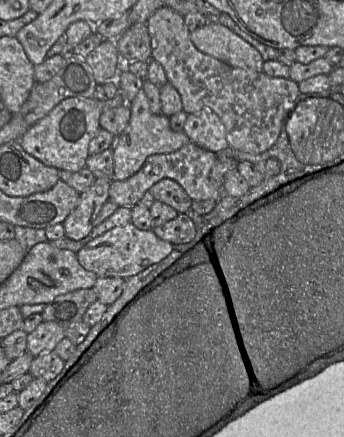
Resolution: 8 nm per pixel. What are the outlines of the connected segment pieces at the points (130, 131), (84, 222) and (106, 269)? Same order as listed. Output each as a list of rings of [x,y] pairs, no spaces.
[[[141,88],[129,103],[131,116],[124,131],[115,137],[113,146],[114,172],[113,179],[125,180],[135,174],[148,156],[153,154],[172,153],[190,142],[184,132],[175,132],[170,128],[169,117],[153,114],[149,109],[147,96]]]
[[[96,178],[92,186],[80,194],[77,206],[62,223],[66,237],[80,240],[90,234],[95,227],[93,221],[99,210],[109,200],[111,181],[107,178]]]
[[[129,222],[124,226],[114,227],[92,239],[76,254],[79,264],[84,269],[94,272],[98,277],[126,279],[138,274],[152,264],[160,262],[172,250],[173,244],[157,237],[152,229],[142,230]]]

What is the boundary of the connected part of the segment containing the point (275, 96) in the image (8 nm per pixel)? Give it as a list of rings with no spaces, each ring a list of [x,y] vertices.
[[[166,5],[158,8],[148,18],[146,25],[151,39],[151,58],[163,67],[168,82],[178,91],[182,108],[187,114],[199,112],[204,107],[213,110],[225,126],[229,146],[242,152],[263,153],[276,143],[282,126],[300,95],[299,83],[290,78],[270,77],[264,72],[235,68],[200,52],[190,39],[190,30],[186,27],[183,16]]]

